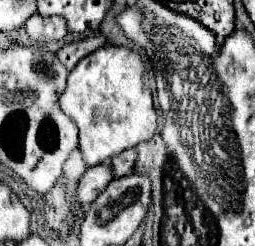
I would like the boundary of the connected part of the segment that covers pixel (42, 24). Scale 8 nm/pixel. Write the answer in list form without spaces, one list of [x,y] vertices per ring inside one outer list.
[[[32,16],[26,20],[26,30],[30,34],[32,40],[40,40],[40,42],[54,42],[54,40],[62,40],[68,34],[68,26],[64,24],[62,16]]]

